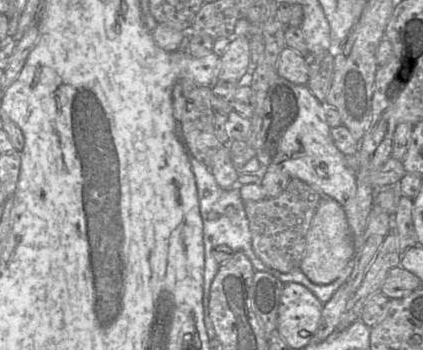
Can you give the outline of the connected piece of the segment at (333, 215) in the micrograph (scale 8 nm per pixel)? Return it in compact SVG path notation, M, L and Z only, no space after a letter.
M322 196L307 234L307 245L300 269L313 283L329 284L339 277L354 255L354 239L344 206L329 196Z

